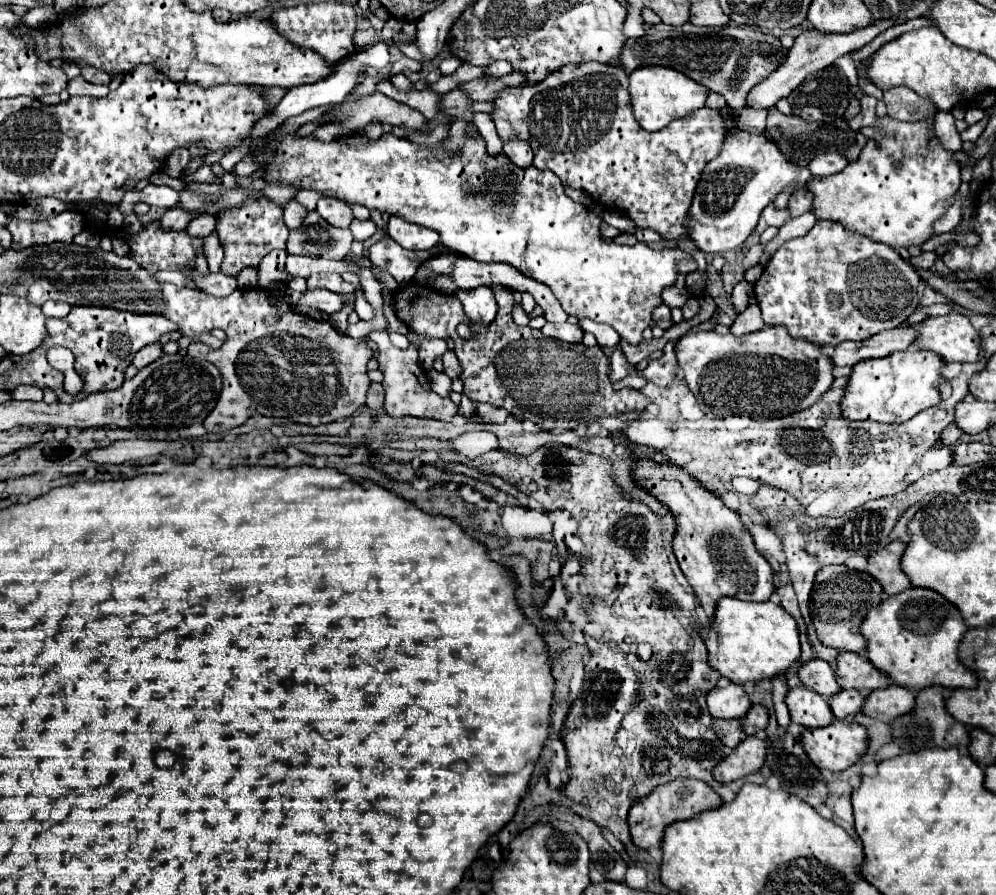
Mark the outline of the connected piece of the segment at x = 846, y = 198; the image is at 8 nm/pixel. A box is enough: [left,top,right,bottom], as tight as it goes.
[806,115,960,249]

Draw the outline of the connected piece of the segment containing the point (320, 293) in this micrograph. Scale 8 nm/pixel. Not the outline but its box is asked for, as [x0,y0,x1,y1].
[294,289,342,315]

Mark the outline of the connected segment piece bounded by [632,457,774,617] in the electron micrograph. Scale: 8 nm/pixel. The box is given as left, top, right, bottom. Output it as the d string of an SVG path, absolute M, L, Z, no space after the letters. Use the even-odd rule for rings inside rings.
M650 457L636 459L632 465L634 483L670 509L676 519L672 549L676 561L692 585L702 609L714 617L716 601L724 595L744 601L768 601L774 593L774 573L770 563L756 551L742 517L728 509L720 497L704 489L692 475L676 465L662 465Z

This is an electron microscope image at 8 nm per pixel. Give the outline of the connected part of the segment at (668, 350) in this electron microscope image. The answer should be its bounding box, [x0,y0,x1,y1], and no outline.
[636,341,680,387]

